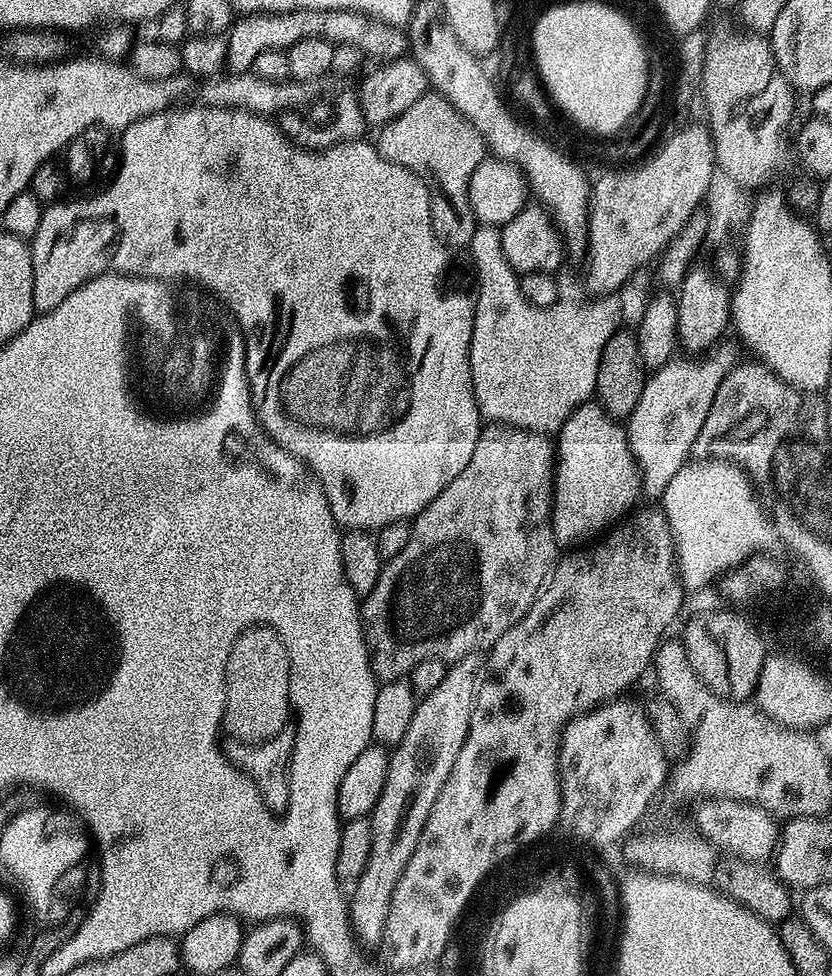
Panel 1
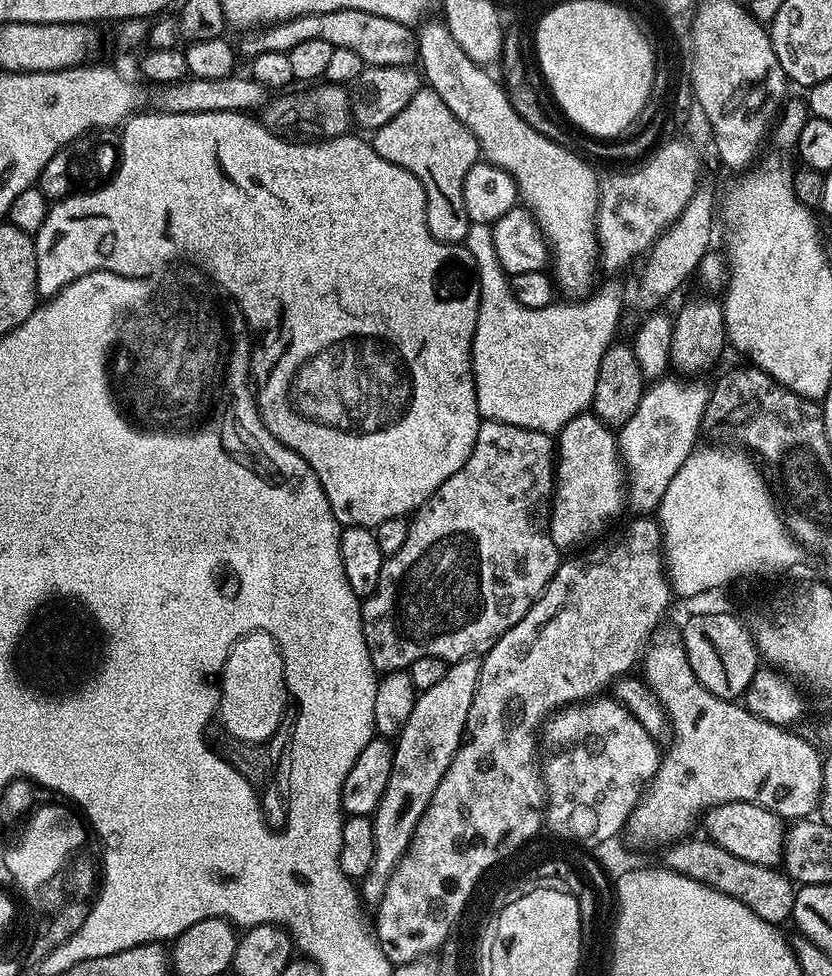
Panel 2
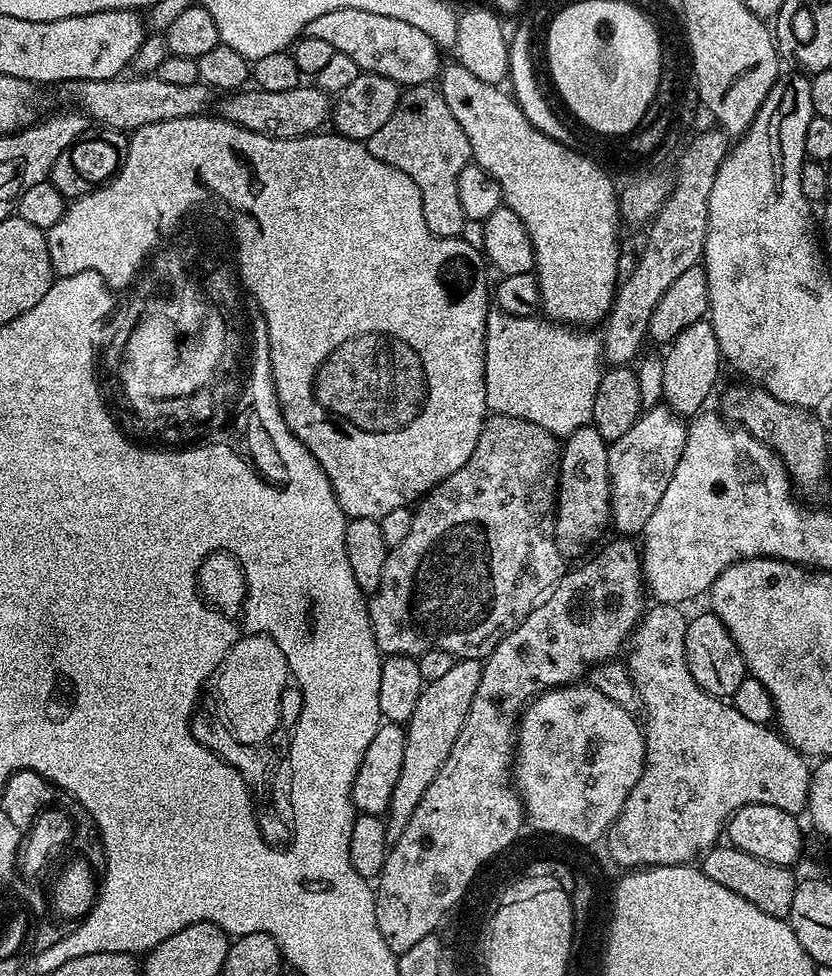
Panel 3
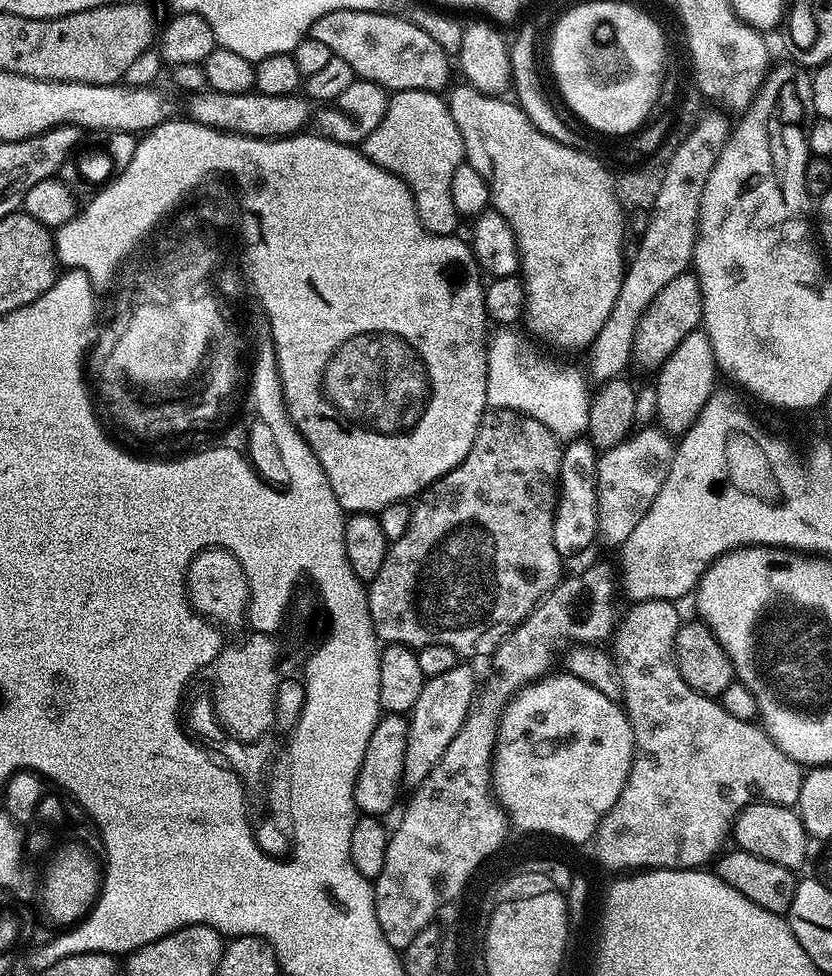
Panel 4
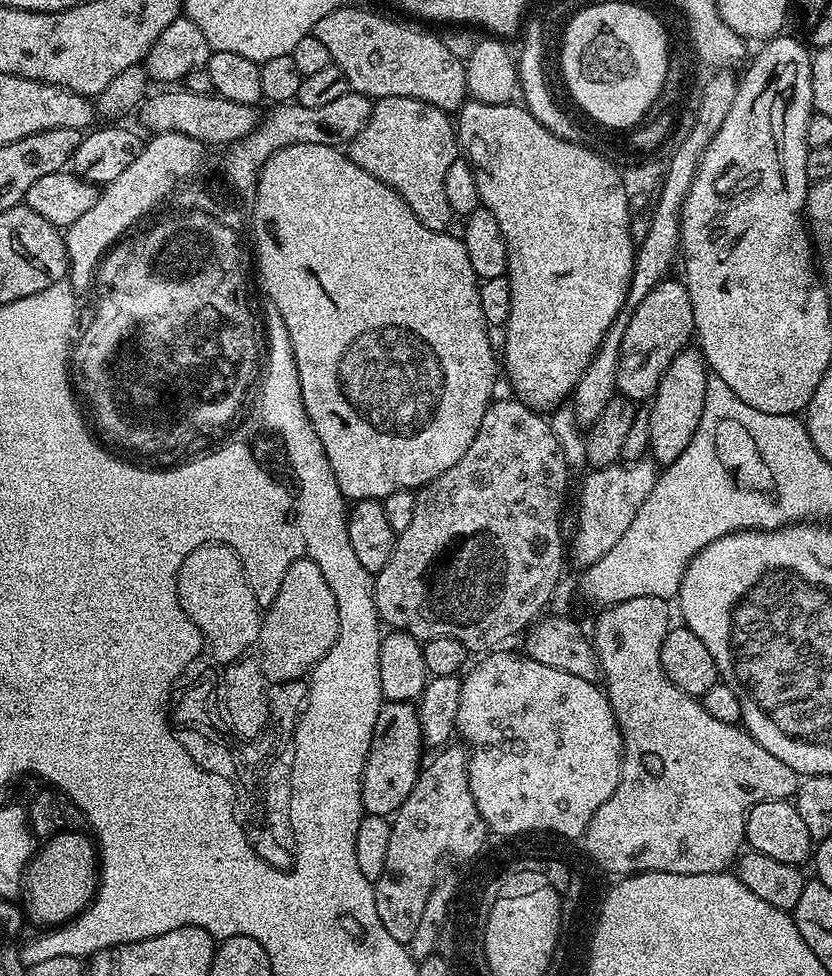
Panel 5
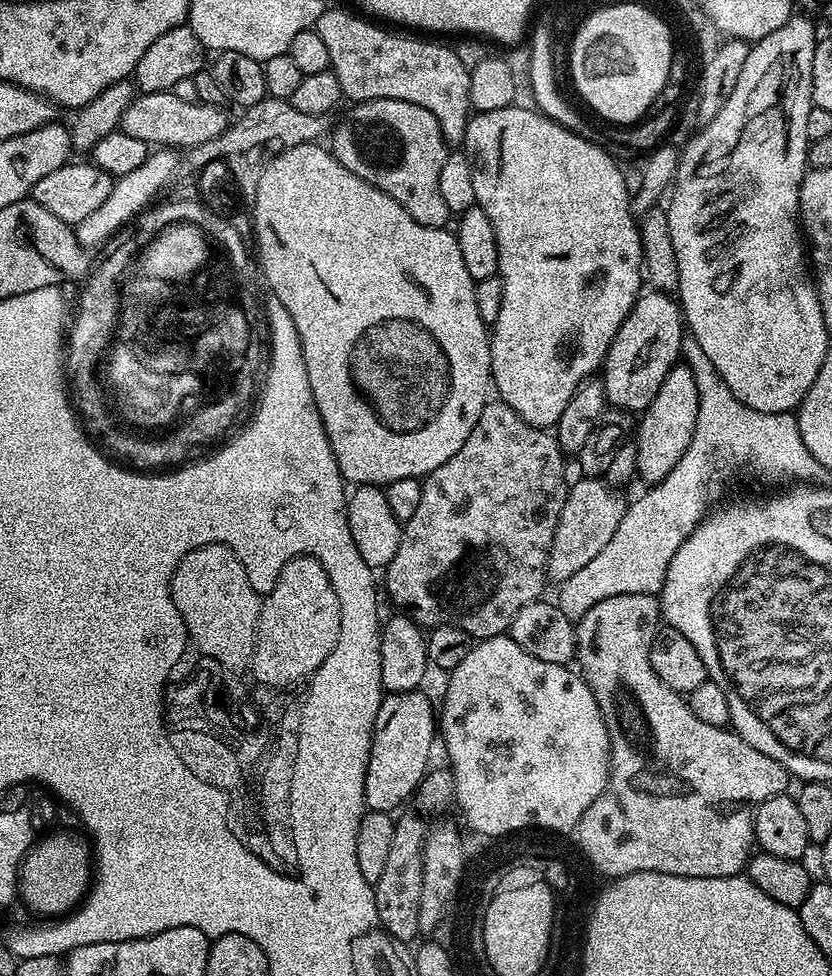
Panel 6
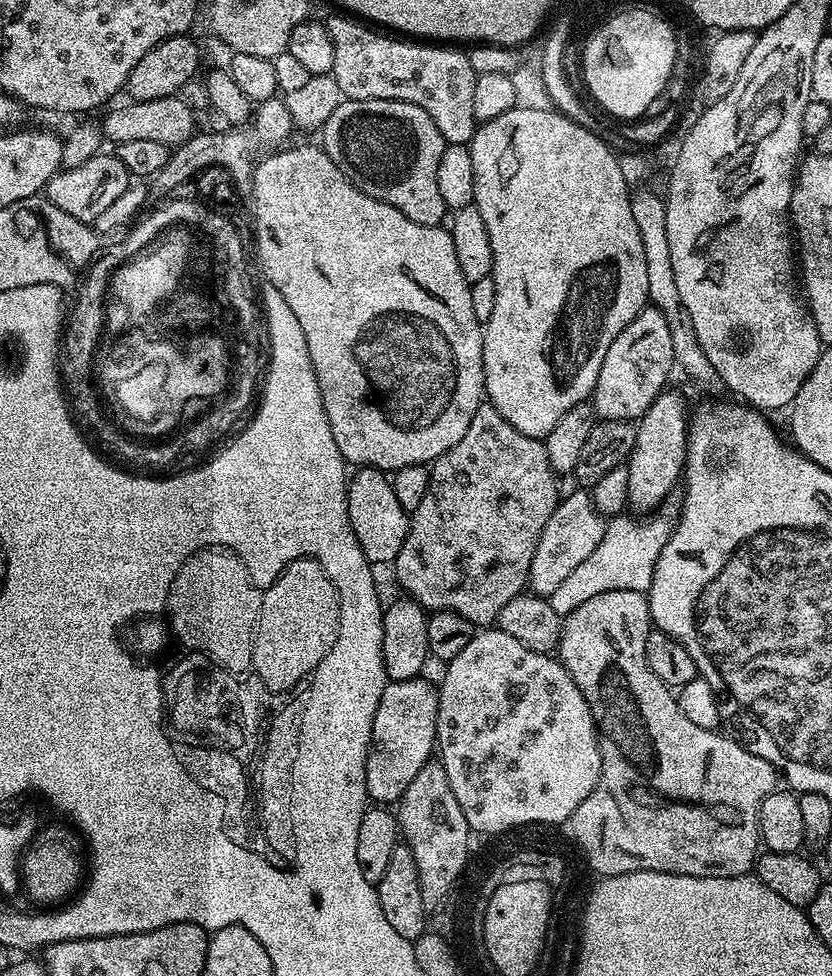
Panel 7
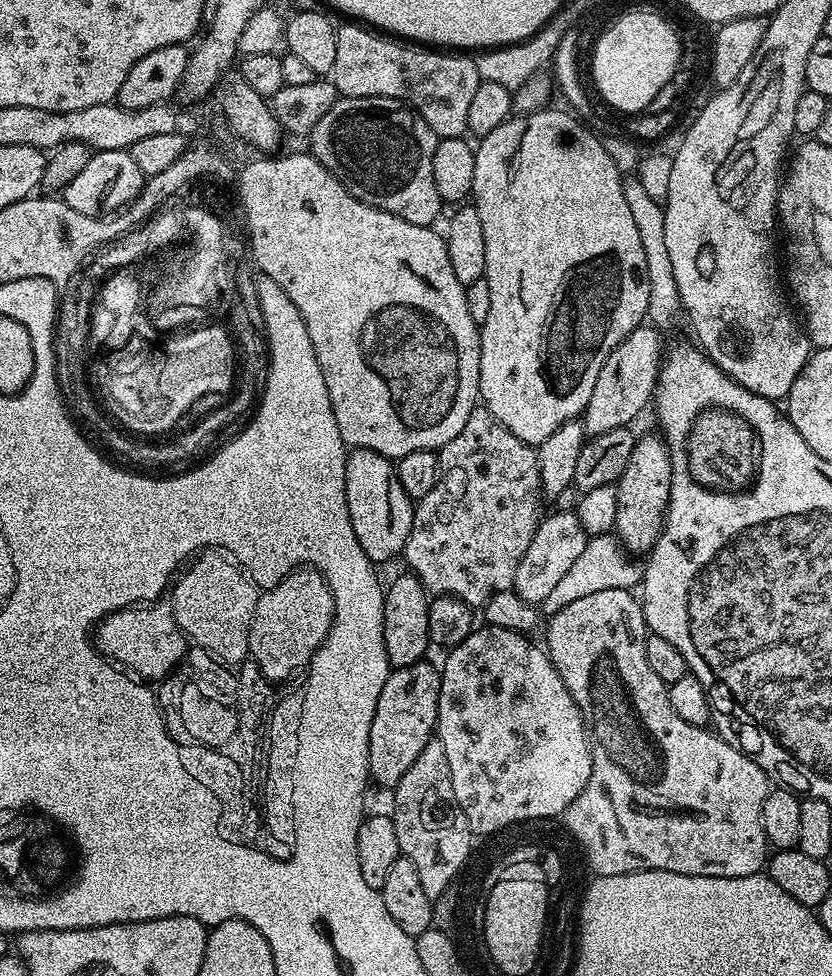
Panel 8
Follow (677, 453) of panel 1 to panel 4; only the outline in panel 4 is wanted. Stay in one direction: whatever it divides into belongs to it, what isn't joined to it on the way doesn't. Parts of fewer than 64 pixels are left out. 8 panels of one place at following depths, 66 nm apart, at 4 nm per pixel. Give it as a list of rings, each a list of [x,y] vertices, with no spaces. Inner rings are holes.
[[[651,426],[637,431],[631,438],[618,446],[607,449],[596,462],[596,498],[598,536],[608,544],[619,546],[630,538],[630,533],[638,522],[642,522],[642,514],[650,510],[654,498],[658,498],[658,490],[662,490],[662,482],[666,482],[666,474],[670,474],[674,444],[669,433],[659,427]]]

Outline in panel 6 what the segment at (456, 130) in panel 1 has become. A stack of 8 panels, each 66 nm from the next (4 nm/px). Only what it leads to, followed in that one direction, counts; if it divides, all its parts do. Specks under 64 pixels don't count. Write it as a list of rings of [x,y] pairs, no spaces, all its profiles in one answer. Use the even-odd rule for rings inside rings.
[[[382,98],[381,100],[365,100],[357,103],[356,108],[340,125],[333,127],[330,132],[330,151],[338,162],[342,162],[342,166],[346,166],[346,170],[350,170],[350,174],[358,174],[358,178],[362,178],[362,182],[370,182],[370,186],[374,186],[378,190],[382,190],[386,194],[390,194],[390,198],[394,198],[394,202],[398,202],[402,206],[402,210],[406,210],[406,214],[410,214],[410,218],[414,218],[414,222],[418,222],[422,226],[430,226],[431,228],[445,227],[449,222],[450,213],[446,206],[446,201],[442,199],[442,189],[438,187],[440,175],[442,175],[442,162],[446,162],[450,148],[446,143],[442,130],[438,126],[438,118],[434,118],[434,114],[430,114],[430,110],[422,110],[422,106],[414,106],[414,102],[406,102],[405,100],[395,100],[394,98]]]

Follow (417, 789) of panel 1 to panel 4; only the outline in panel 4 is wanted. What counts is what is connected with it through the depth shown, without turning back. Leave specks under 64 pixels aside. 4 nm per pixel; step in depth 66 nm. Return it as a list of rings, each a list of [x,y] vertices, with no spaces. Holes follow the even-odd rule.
[[[458,662],[454,670],[446,670],[446,674],[438,674],[425,679],[422,694],[418,694],[418,702],[414,702],[408,722],[408,746],[404,759],[404,784],[415,786],[420,784],[434,770],[438,758],[446,754],[446,746],[454,742],[454,734],[462,730],[468,717],[468,711],[478,695],[476,676],[467,668],[467,663]]]

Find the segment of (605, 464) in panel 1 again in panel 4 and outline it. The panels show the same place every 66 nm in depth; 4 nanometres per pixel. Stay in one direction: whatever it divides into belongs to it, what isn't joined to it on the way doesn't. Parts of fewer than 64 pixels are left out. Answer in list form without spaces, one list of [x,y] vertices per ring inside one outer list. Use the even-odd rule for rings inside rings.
[[[586,440],[573,441],[565,447],[560,463],[560,487],[554,522],[554,546],[562,558],[568,558],[586,549],[598,536],[596,462],[598,456]]]

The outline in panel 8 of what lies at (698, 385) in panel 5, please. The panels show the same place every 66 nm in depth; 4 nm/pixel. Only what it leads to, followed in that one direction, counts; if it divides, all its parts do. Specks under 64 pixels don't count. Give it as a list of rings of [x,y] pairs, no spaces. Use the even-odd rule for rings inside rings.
[[[641,435],[634,446],[634,454],[630,454],[630,462],[626,462],[626,470],[616,481],[617,520],[615,535],[629,553],[651,553],[656,539],[664,530],[664,517],[668,514],[670,502],[670,486],[672,485],[672,463],[668,453],[668,445],[663,435]]]

